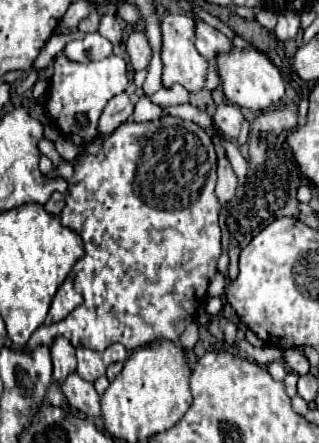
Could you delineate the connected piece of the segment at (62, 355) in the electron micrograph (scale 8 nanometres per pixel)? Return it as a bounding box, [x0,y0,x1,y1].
[51,337,77,381]

